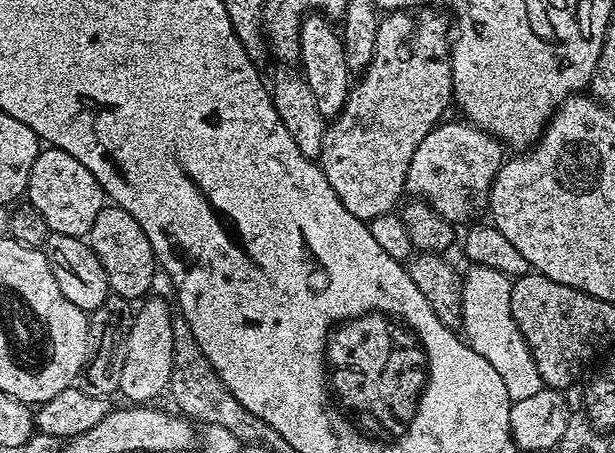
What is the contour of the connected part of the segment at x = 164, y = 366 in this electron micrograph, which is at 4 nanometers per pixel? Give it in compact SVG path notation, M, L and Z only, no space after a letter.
M150 296L136 306L131 331L127 335L127 359L123 359L123 375L119 375L119 393L129 403L153 403L169 388L173 370L174 310L161 297Z

